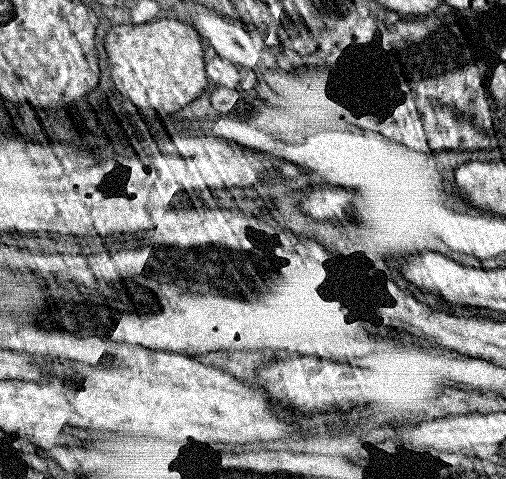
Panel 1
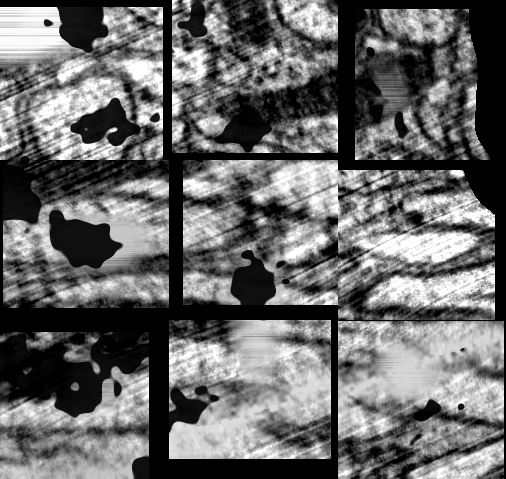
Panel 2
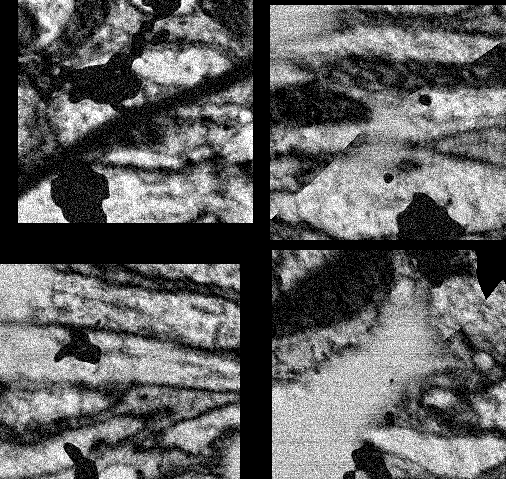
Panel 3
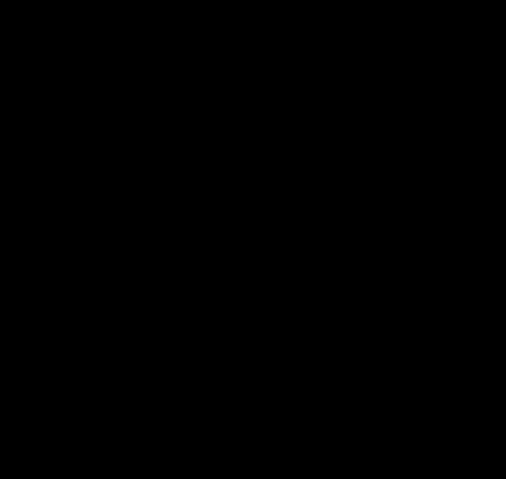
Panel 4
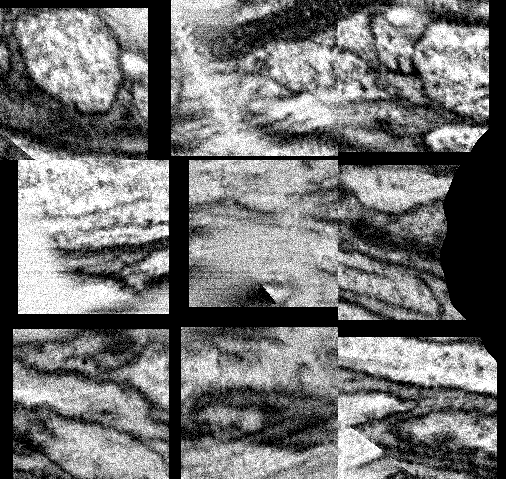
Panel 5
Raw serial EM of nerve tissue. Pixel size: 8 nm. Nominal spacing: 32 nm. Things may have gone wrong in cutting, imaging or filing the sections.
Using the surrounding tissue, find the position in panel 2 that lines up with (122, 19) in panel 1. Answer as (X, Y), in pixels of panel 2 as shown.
(47, 83)

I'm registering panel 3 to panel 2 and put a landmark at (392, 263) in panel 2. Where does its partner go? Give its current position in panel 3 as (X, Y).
(411, 467)

